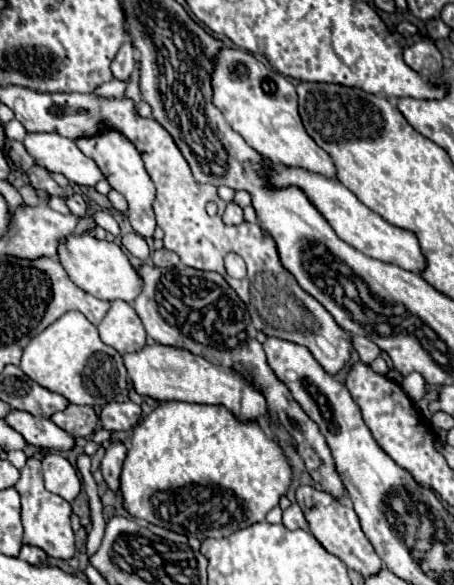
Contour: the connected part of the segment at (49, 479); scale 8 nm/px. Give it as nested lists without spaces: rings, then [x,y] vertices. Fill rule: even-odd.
[[[49,452],[43,458],[43,474],[45,474],[45,488],[65,498],[67,502],[71,502],[81,490],[77,470],[61,454]]]

